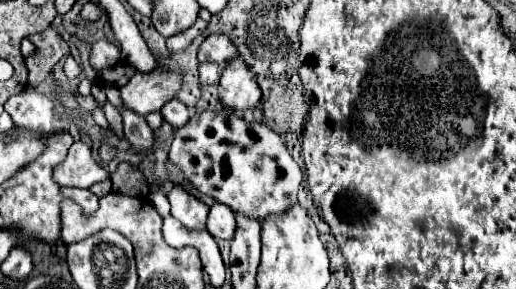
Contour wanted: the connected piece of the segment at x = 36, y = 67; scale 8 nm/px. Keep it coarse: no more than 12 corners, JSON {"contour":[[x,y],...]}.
{"contour":[[53,29],[29,41],[37,51],[25,57],[27,81],[47,79],[69,45]]}

